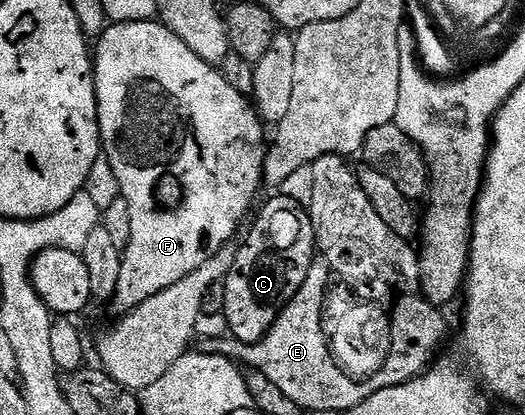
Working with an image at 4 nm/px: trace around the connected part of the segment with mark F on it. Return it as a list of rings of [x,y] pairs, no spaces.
[[[159,20],[139,21],[138,23],[112,23],[105,28],[104,34],[94,45],[94,76],[96,78],[96,106],[100,120],[100,143],[103,156],[108,157],[110,166],[120,184],[120,196],[130,207],[130,243],[123,249],[121,259],[121,274],[118,278],[117,291],[114,296],[117,314],[125,315],[137,309],[146,299],[166,291],[166,287],[174,287],[178,279],[186,279],[206,260],[204,240],[208,237],[209,250],[219,251],[229,244],[228,241],[240,229],[248,208],[256,201],[260,189],[264,185],[264,158],[268,156],[268,145],[264,141],[265,122],[260,120],[253,102],[244,97],[220,74],[215,65],[208,65],[174,31],[161,25]]]

